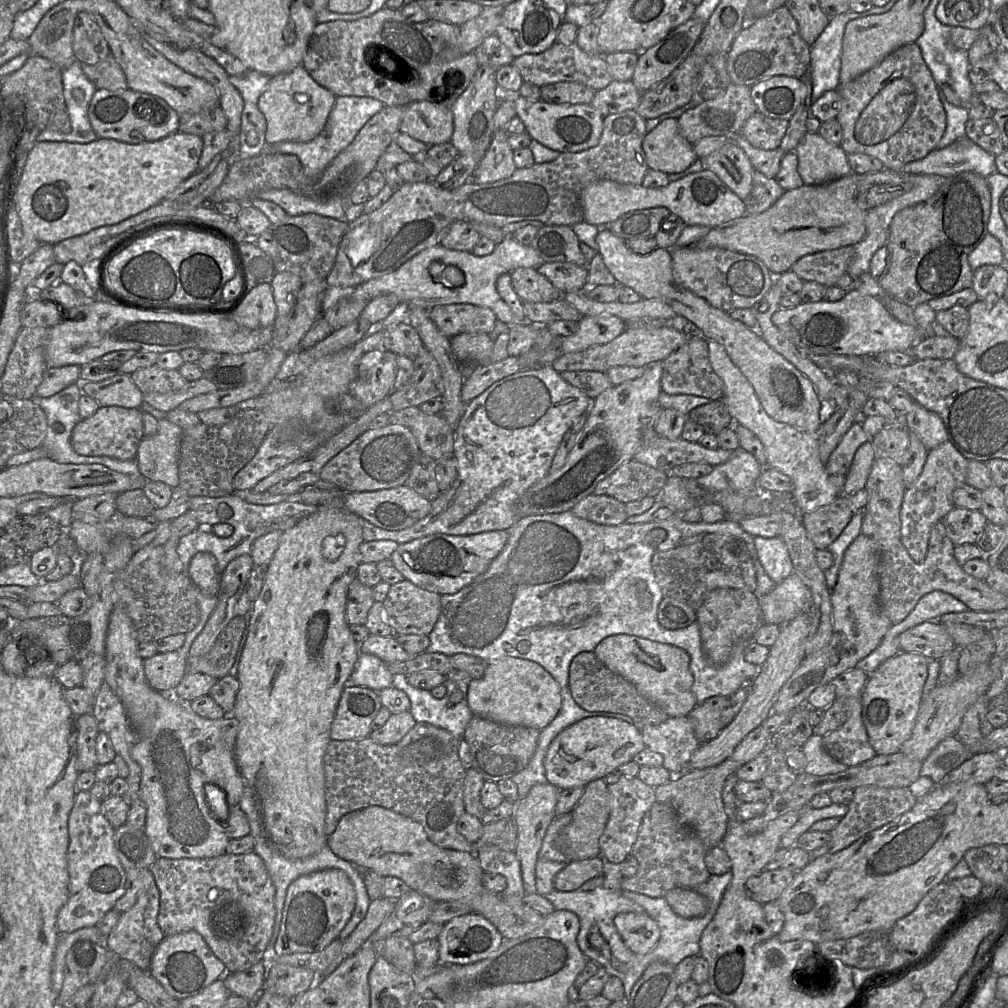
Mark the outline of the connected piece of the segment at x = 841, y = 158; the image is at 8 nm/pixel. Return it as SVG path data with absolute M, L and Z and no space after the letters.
M807 132L795 149L798 173L805 185L825 184L852 173L848 154L818 133Z

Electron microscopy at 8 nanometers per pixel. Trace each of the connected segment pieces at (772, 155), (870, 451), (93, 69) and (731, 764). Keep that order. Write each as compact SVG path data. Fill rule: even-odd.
M740 133L733 135L732 138L732 141L742 148L755 170L758 170L767 178L776 177L782 157L786 154L782 149L779 147L774 150L757 149Z
M870 441L865 442L857 449L847 473L842 494L849 496L851 493L865 488L876 458L874 447Z
M111 54L94 65L82 63L82 70L97 89L128 89L125 74Z
M727 759L713 767L684 771L672 776L667 783L654 788L656 801L671 804L681 822L709 848L721 846L728 823L728 815L722 801L722 788L727 777L735 774L740 766L741 763Z

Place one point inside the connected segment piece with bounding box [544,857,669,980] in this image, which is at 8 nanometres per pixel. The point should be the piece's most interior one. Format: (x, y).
(598, 939)

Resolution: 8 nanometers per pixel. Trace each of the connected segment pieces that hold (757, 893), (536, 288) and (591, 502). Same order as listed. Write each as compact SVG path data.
M786 869L763 870L758 876L751 876L745 883L746 894L754 901L765 904L776 901L791 883L795 873Z
M520 267L513 270L510 275L512 287L524 303L548 303L563 297L537 268Z
M590 495L577 503L571 512L590 522L616 526L627 523L626 504L606 495Z

